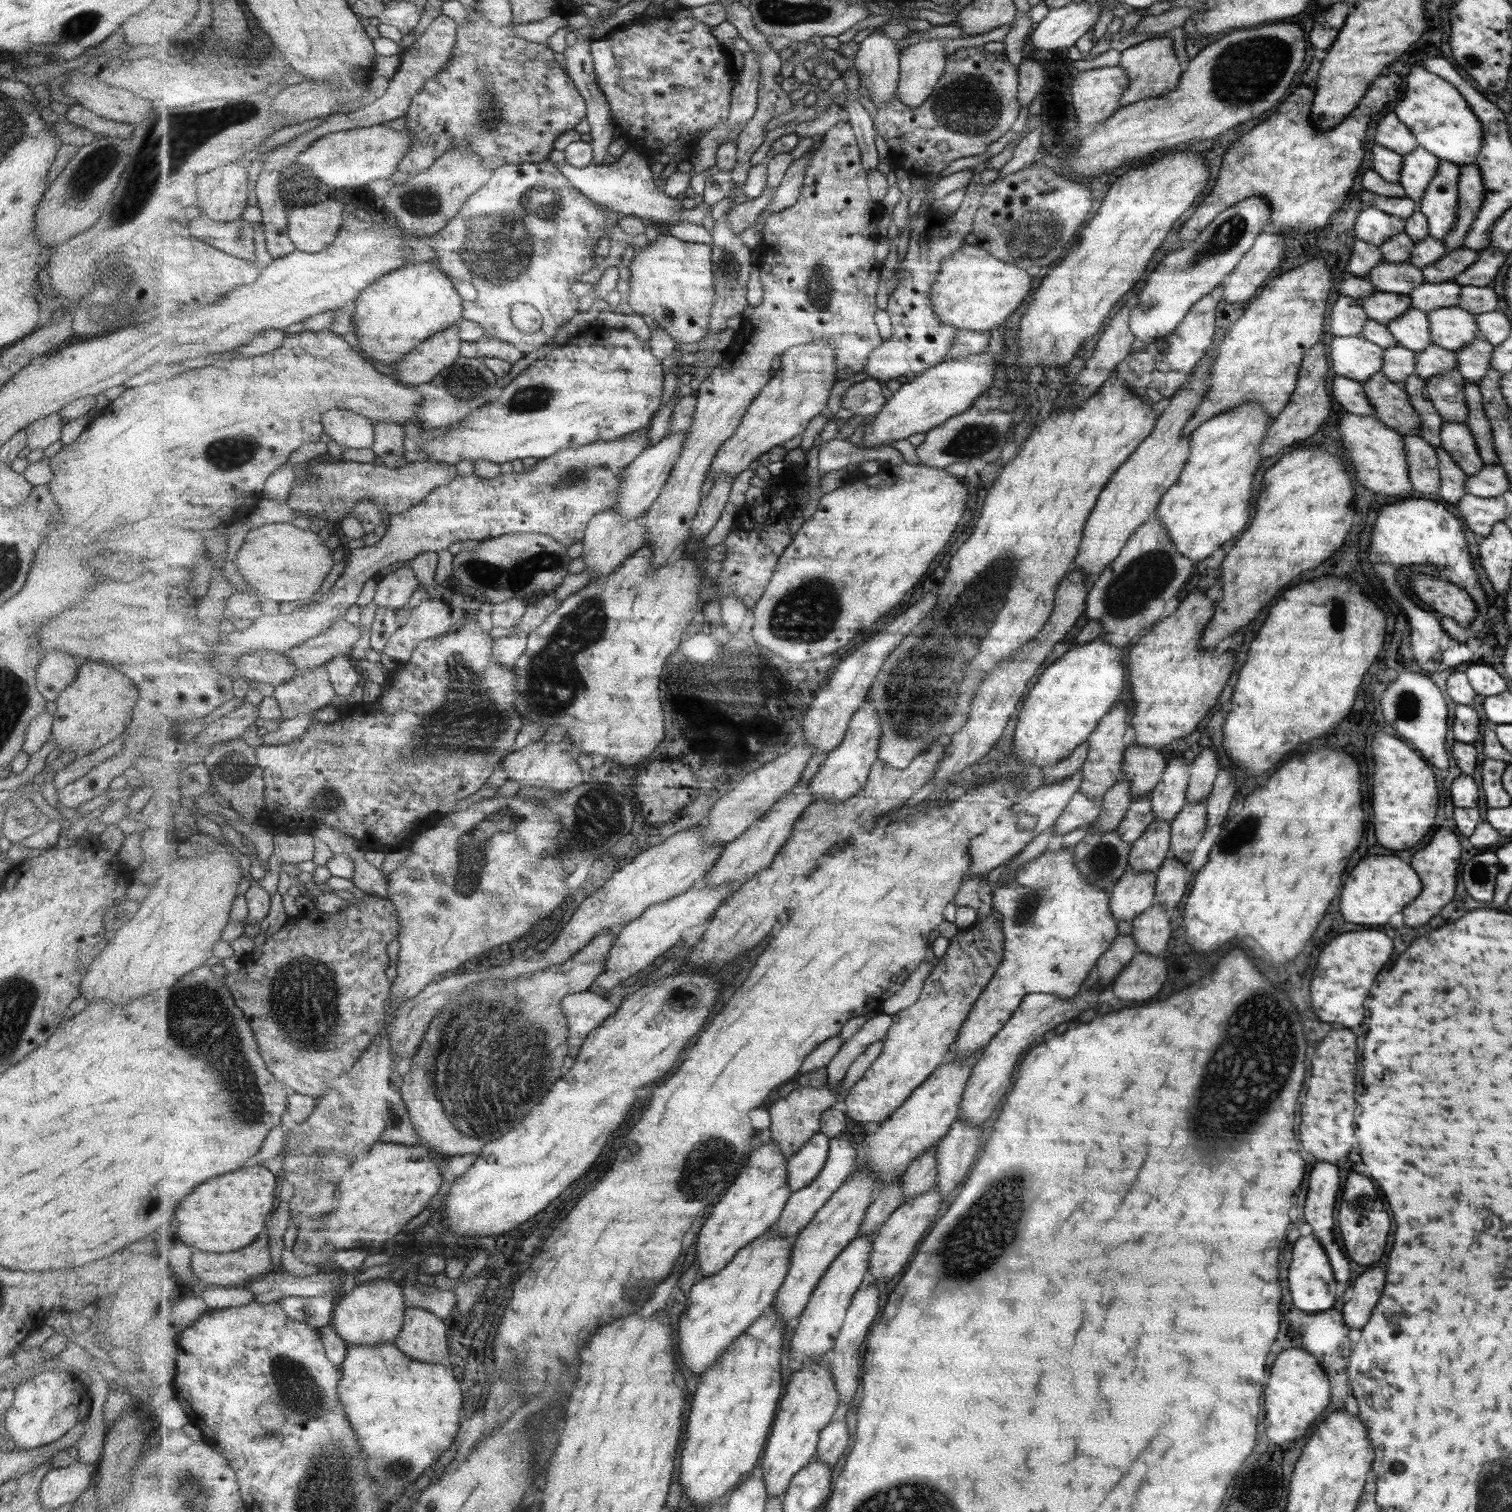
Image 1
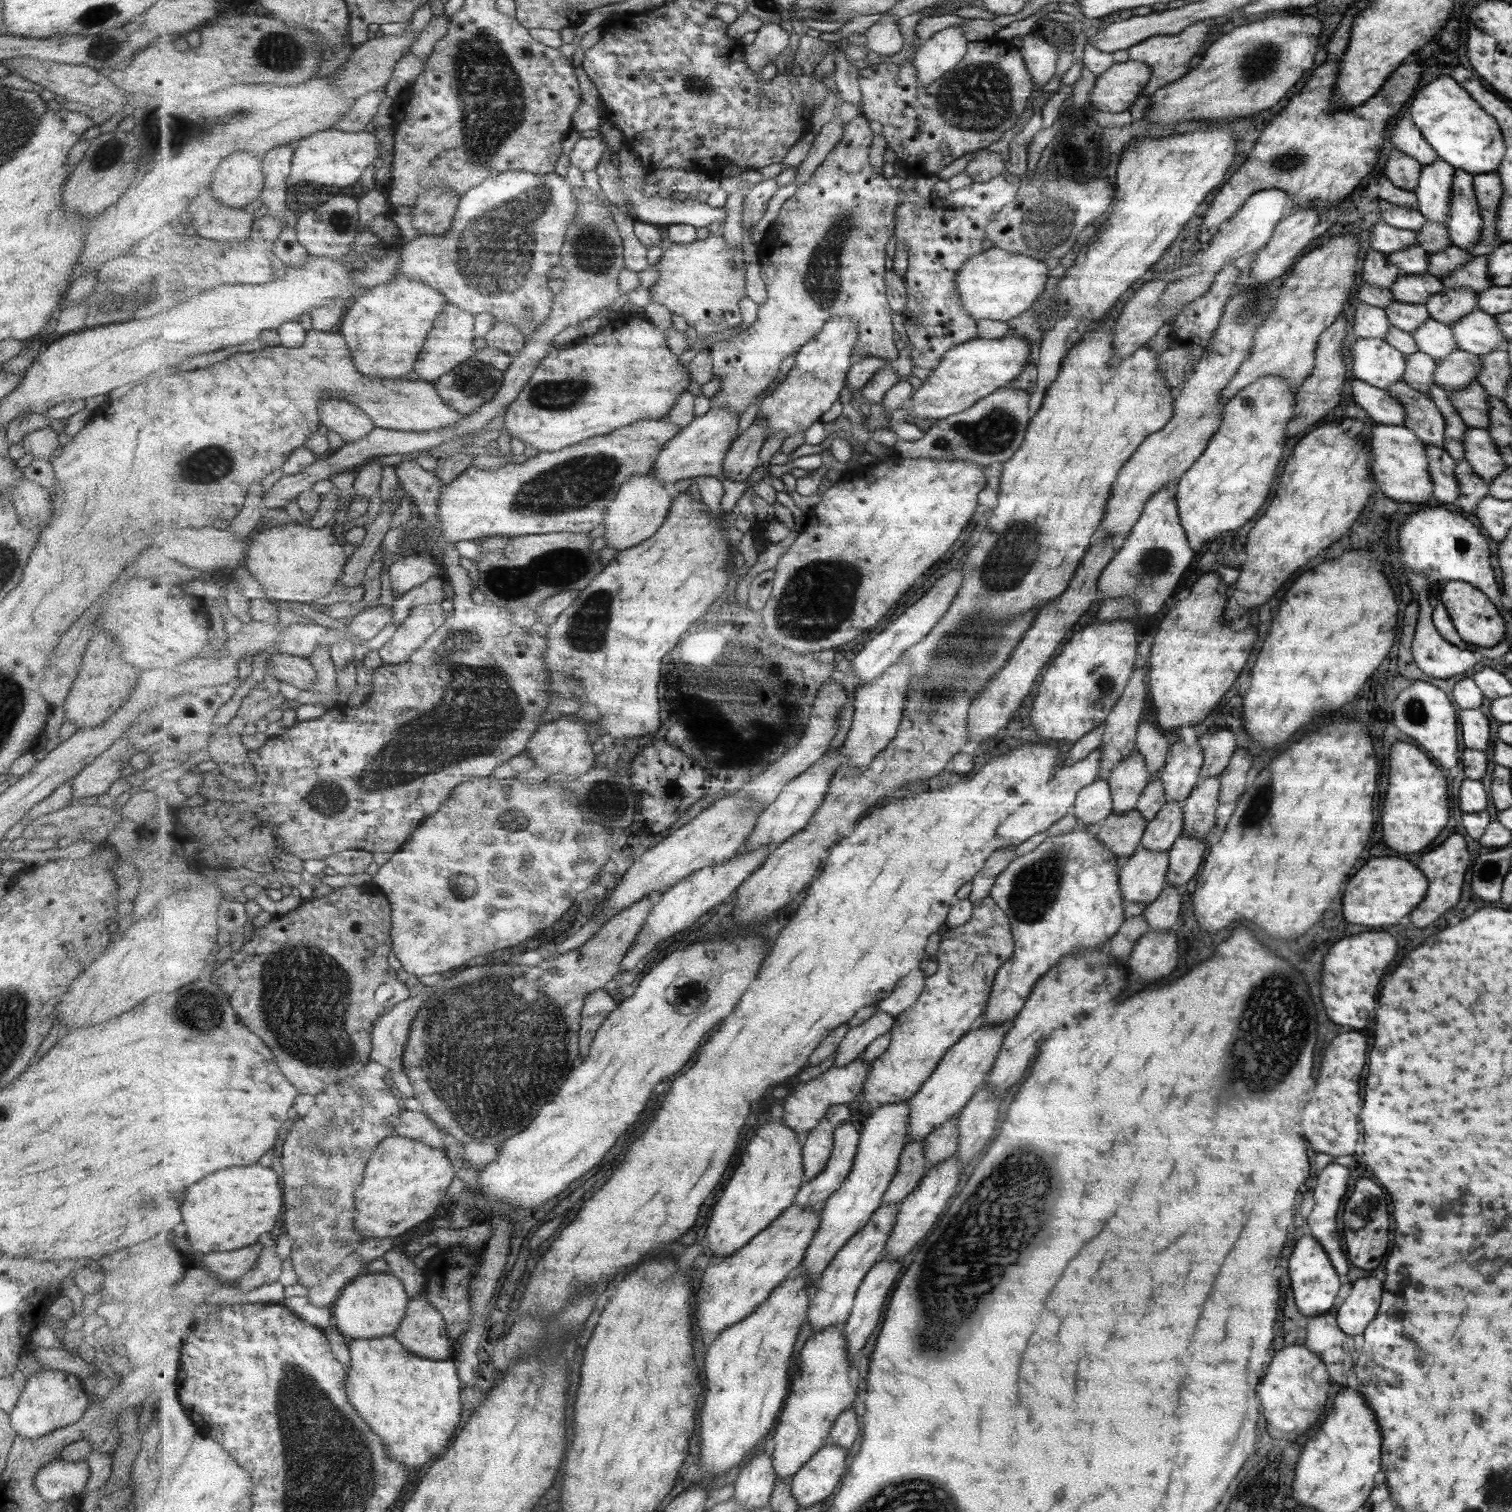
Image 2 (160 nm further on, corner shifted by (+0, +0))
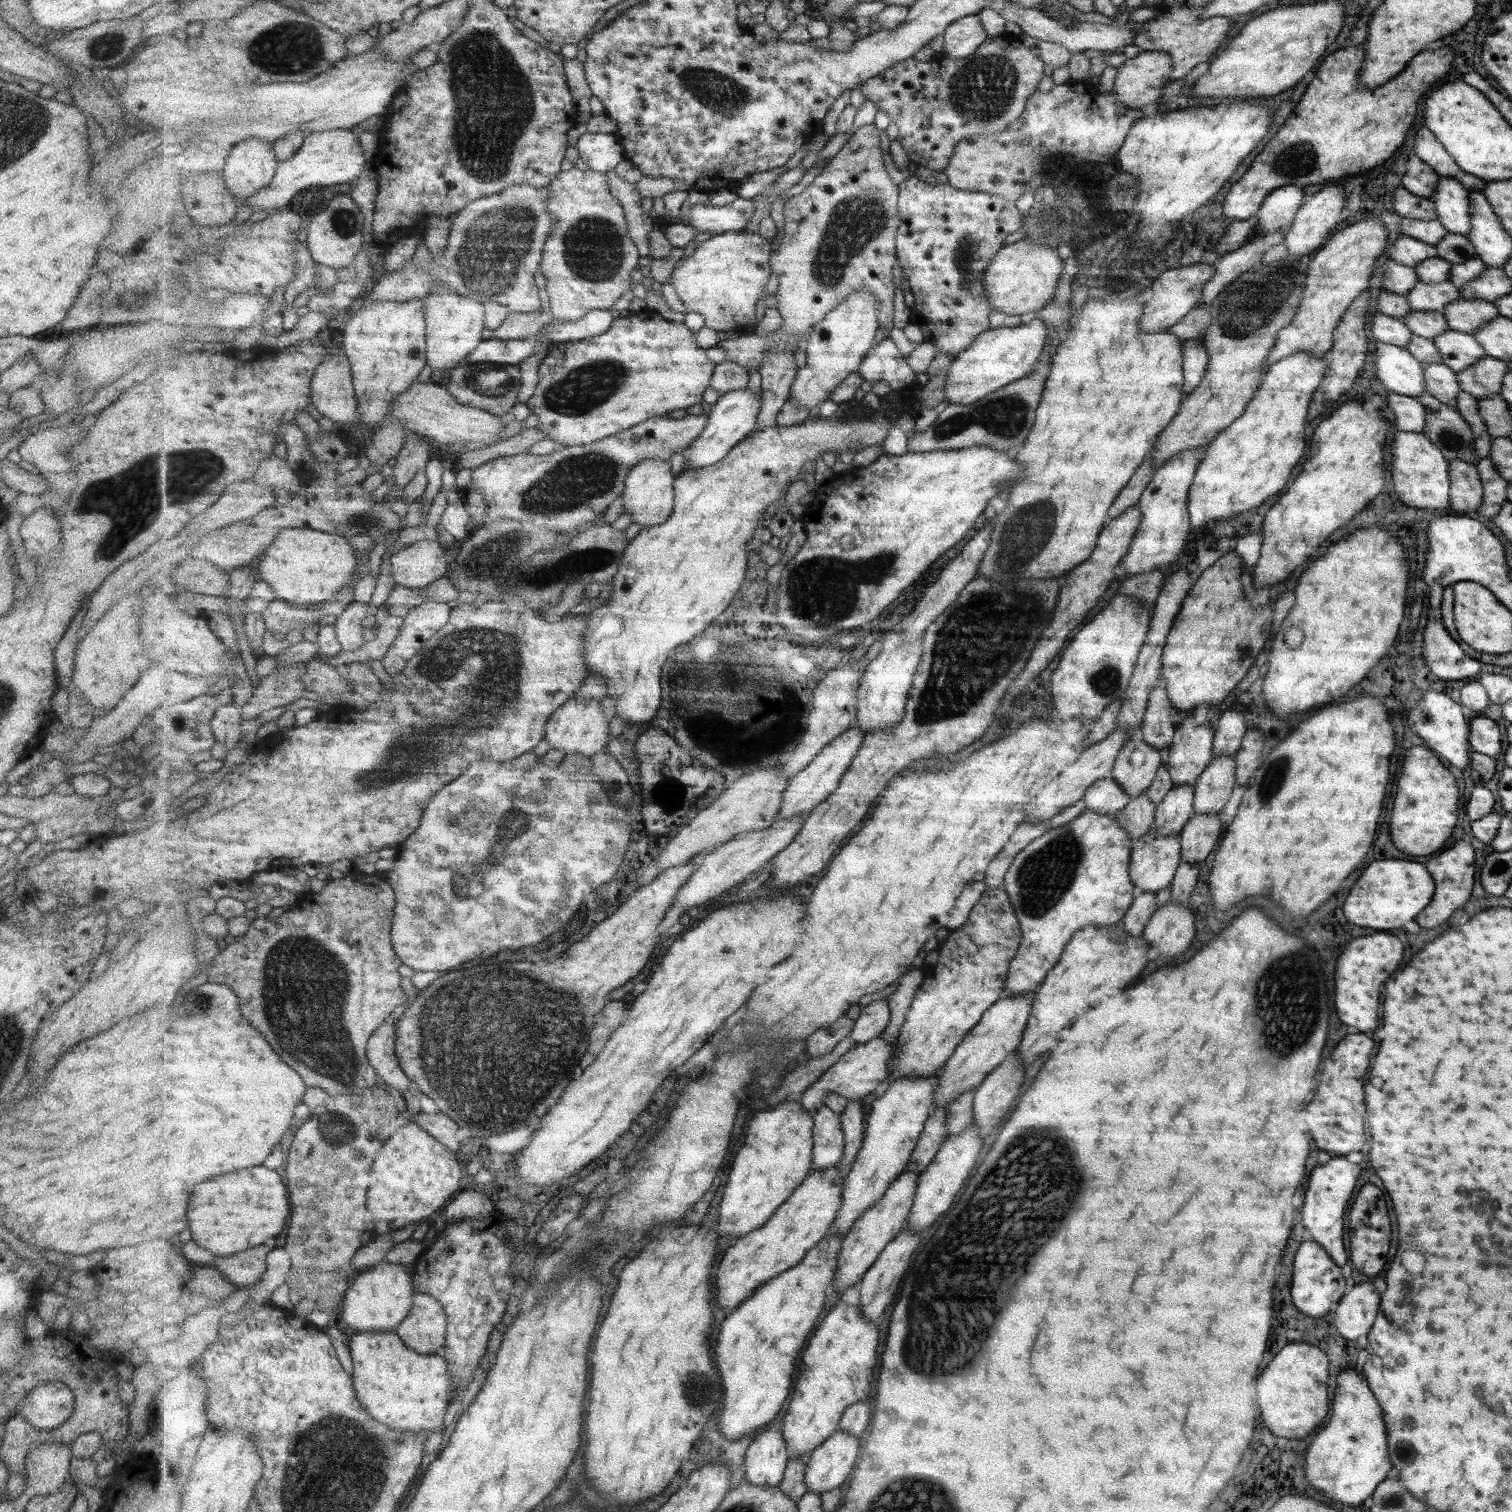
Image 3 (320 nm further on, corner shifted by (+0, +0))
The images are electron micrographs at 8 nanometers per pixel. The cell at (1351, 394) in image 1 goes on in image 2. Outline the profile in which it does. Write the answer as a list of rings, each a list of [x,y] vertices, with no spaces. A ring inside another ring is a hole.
[[[1354,379],[1350,389],[1351,396],[1376,424],[1385,426],[1401,426],[1406,420],[1404,406],[1393,398],[1386,390],[1369,386],[1366,382]]]

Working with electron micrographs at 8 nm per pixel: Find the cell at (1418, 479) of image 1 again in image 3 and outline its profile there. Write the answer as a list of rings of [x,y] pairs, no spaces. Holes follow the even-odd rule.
[[[1447,460],[1450,476],[1451,509],[1455,512],[1468,513],[1477,511],[1482,503],[1483,480],[1477,466],[1462,460]]]

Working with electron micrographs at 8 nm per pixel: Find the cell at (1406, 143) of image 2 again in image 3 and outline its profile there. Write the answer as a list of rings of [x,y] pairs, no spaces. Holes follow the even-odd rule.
[[[1423,126],[1419,127],[1419,130],[1415,133],[1413,152],[1419,160],[1430,166],[1431,170],[1439,177],[1455,178],[1468,191],[1482,192],[1485,181],[1462,172],[1453,158],[1447,154],[1444,146],[1437,142],[1432,132]]]

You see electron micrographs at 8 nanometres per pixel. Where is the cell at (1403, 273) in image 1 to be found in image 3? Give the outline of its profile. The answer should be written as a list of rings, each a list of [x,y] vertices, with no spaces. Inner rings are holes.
[[[1418,280],[1405,298],[1412,311],[1430,310],[1441,313],[1450,302],[1459,300],[1462,296],[1458,288],[1454,288],[1449,280],[1431,283]]]

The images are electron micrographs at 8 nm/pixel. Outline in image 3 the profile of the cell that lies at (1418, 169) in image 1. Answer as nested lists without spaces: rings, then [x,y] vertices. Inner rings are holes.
[[[1439,177],[1434,196],[1429,200],[1435,205],[1436,219],[1447,232],[1466,236],[1472,226],[1469,191],[1455,178]]]

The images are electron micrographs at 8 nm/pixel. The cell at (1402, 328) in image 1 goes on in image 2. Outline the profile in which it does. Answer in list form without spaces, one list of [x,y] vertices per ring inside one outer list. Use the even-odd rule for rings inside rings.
[[[1431,318],[1411,334],[1419,347],[1418,351],[1430,355],[1435,362],[1439,362],[1458,348],[1452,328]]]

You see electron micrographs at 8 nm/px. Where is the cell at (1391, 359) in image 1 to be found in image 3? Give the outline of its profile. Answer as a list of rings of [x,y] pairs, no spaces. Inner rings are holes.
[[[1429,362],[1423,364],[1426,392],[1429,396],[1443,404],[1453,406],[1454,400],[1462,390],[1456,379],[1456,372],[1442,362]]]

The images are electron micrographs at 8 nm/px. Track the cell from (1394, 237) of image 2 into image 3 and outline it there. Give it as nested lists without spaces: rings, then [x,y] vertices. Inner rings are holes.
[[[1401,233],[1391,244],[1389,254],[1391,254],[1390,260],[1411,268],[1415,268],[1426,258],[1438,256],[1435,246],[1419,242],[1419,240],[1409,238]]]

